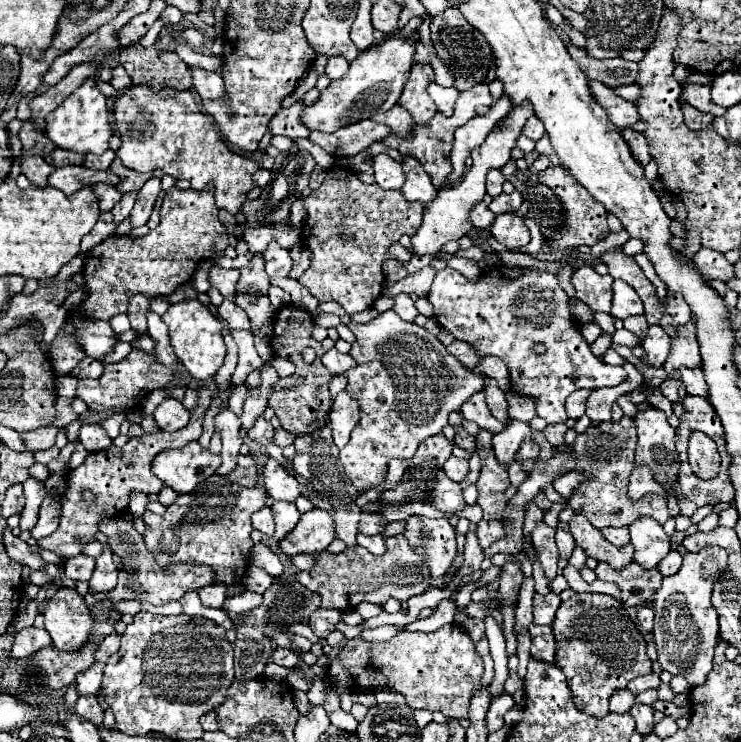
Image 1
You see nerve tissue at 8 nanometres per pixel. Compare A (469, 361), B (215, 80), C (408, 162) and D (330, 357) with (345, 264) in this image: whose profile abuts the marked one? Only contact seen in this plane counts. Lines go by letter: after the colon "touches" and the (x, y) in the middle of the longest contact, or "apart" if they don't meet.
A: apart
B: apart
C: touches (410, 200)
D: apart

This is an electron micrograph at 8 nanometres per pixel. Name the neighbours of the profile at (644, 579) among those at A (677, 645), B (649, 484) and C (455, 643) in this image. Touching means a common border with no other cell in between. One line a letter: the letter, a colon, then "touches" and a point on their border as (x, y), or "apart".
A: touches (655, 591)
B: apart
C: apart

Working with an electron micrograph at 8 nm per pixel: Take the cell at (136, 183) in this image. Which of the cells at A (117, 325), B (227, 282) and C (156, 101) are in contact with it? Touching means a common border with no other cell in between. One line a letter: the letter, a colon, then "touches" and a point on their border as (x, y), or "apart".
A: apart
B: apart
C: touches (137, 170)

